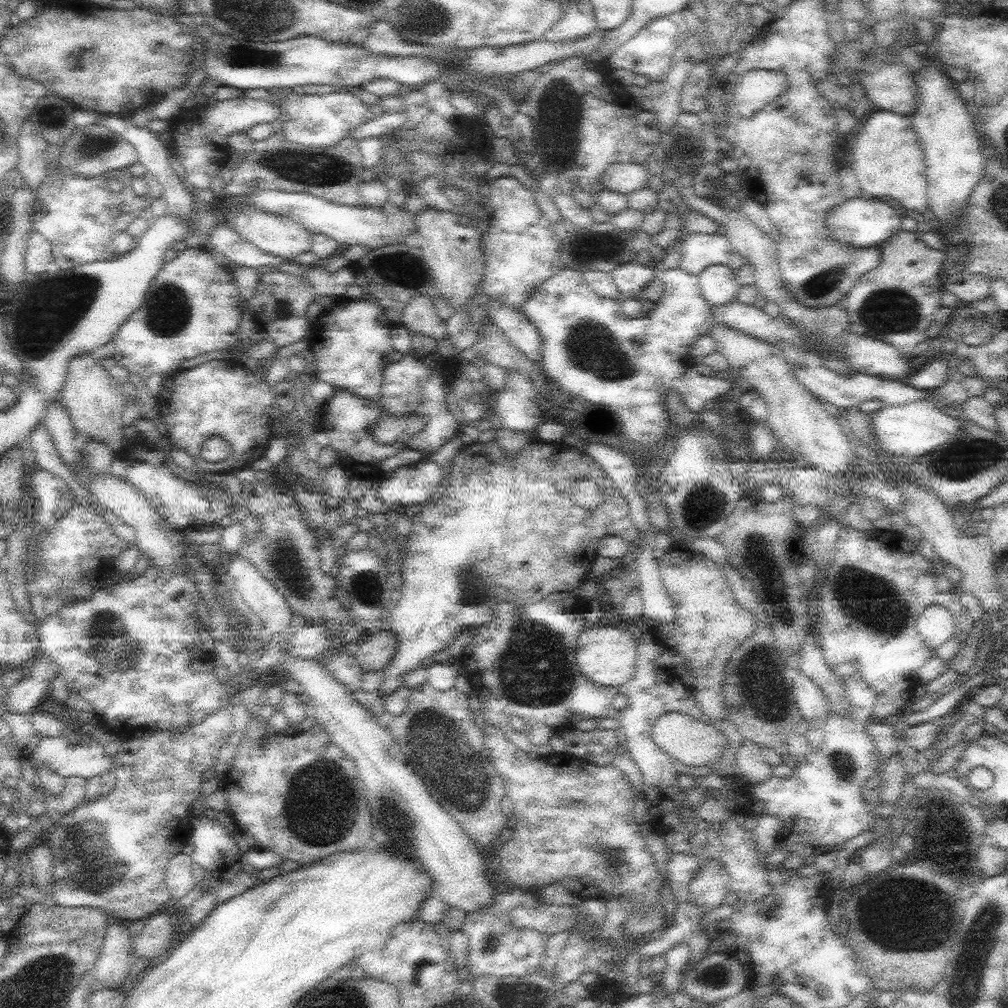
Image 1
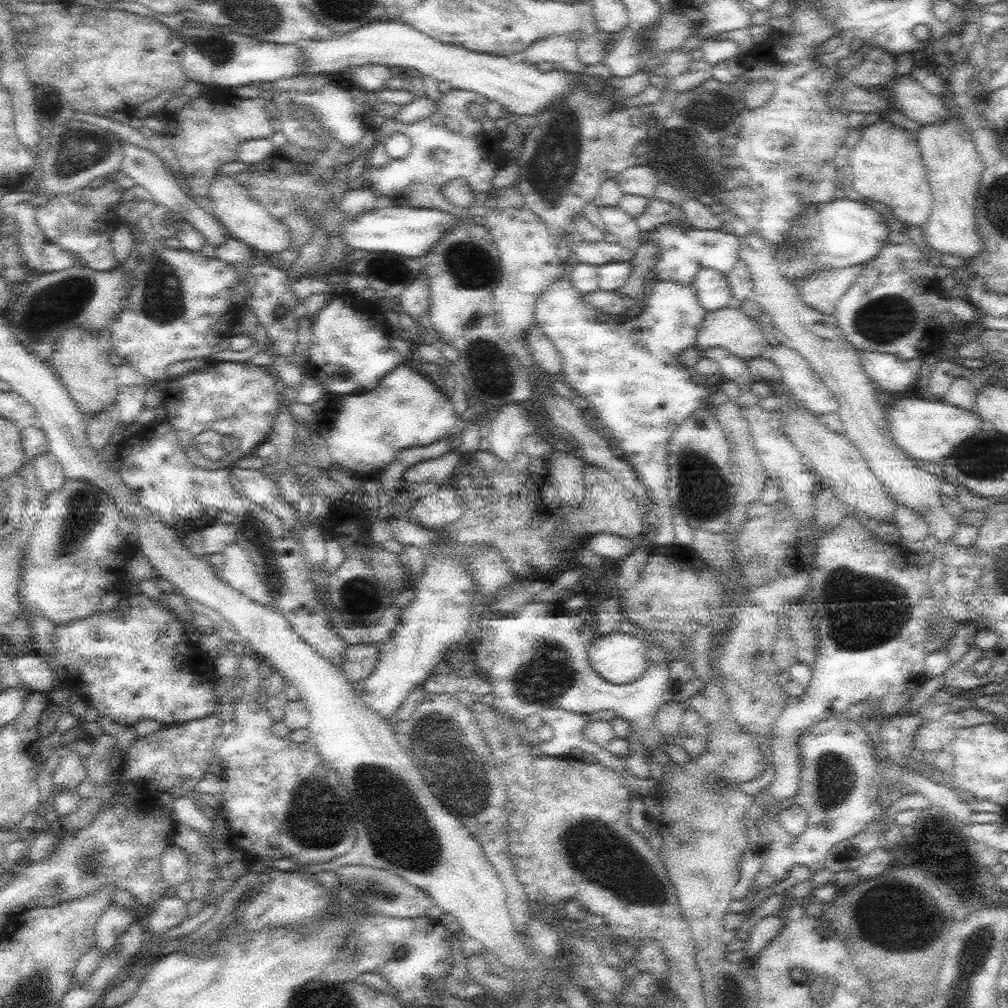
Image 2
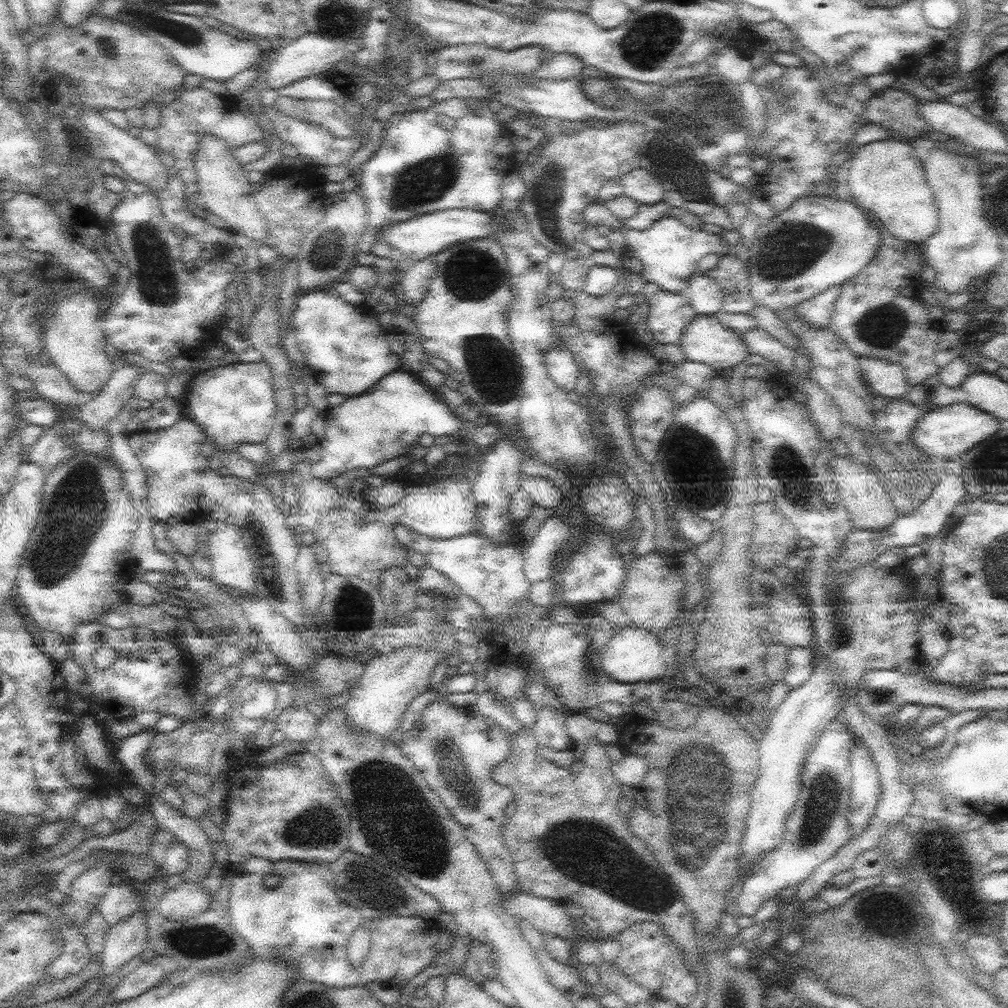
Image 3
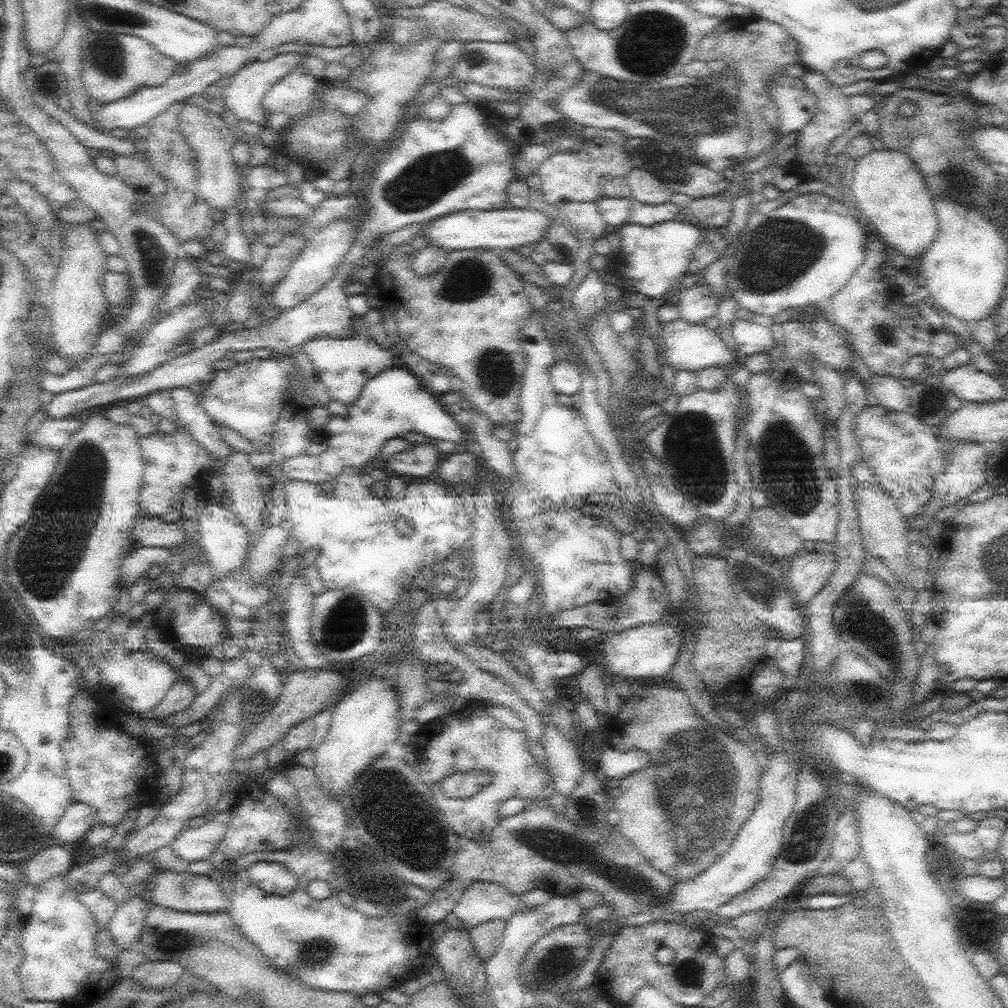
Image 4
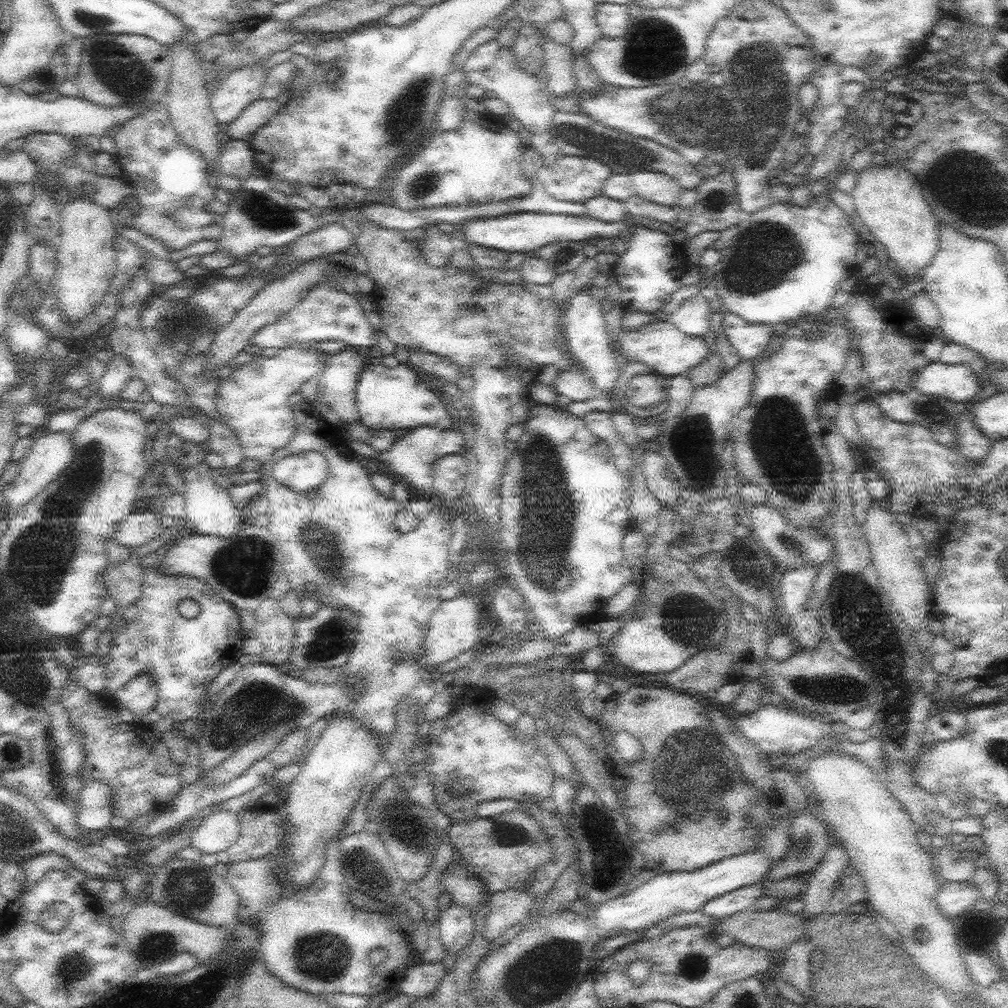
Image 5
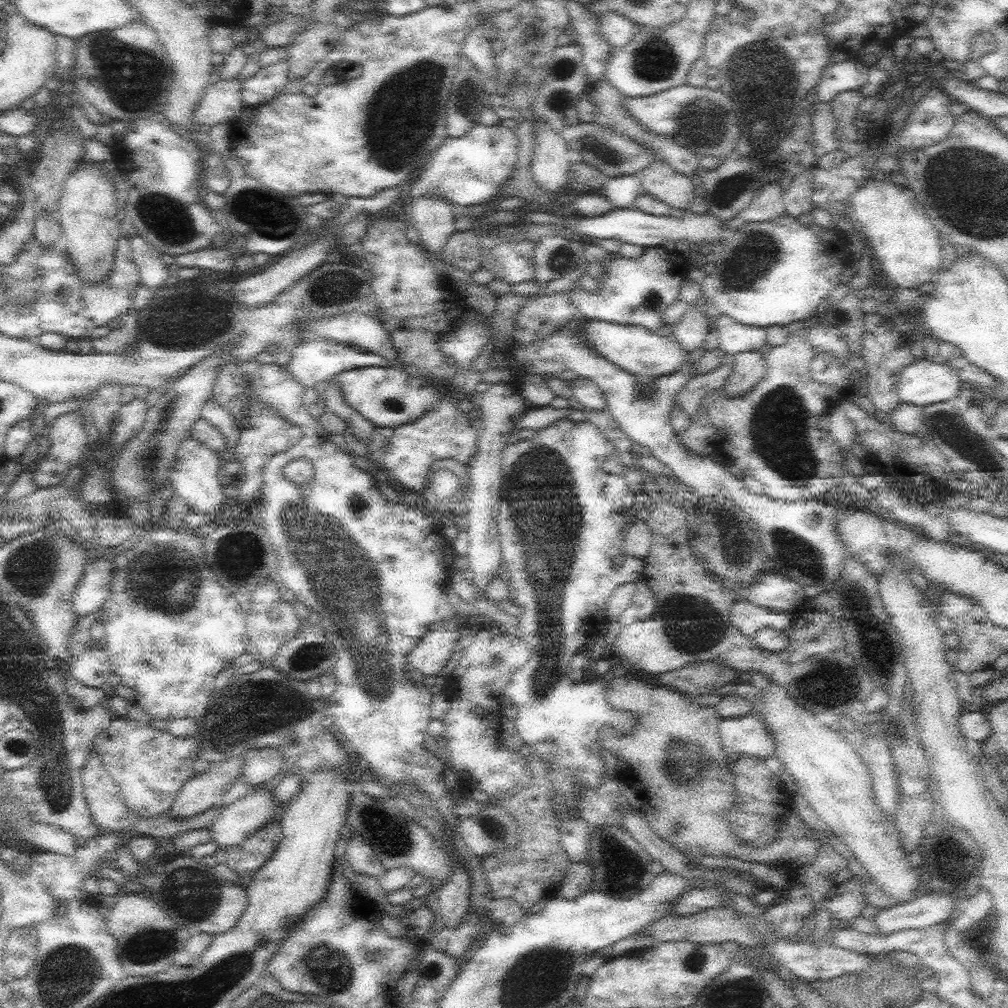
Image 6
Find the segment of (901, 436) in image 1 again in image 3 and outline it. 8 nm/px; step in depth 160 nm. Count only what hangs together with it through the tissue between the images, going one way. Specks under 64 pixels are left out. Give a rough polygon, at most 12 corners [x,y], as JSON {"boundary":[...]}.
{"boundary":[[968,403],[934,408],[913,428],[928,456],[954,458],[1000,430]]}

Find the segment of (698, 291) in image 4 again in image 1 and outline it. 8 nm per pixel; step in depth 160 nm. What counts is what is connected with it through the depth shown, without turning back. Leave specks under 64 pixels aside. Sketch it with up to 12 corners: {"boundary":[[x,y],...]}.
{"boundary":[[726,264],[708,266],[699,276],[710,306],[736,299],[740,282]]}

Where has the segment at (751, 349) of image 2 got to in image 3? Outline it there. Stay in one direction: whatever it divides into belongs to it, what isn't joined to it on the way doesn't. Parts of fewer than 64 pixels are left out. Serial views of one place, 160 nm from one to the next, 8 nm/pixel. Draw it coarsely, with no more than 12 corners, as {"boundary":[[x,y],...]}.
{"boundary":[[714,315],[694,318],[680,339],[686,360],[717,371],[748,356],[739,331]]}

